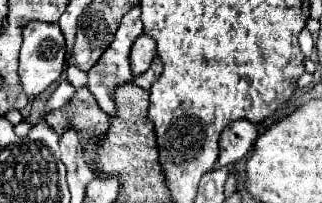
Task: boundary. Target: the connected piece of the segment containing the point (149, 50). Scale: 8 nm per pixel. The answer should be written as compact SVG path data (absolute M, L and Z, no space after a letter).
M141 34L135 44L133 44L133 50L131 50L131 70L135 76L147 72L147 68L151 66L153 58L157 56L157 44L151 36L147 34Z

